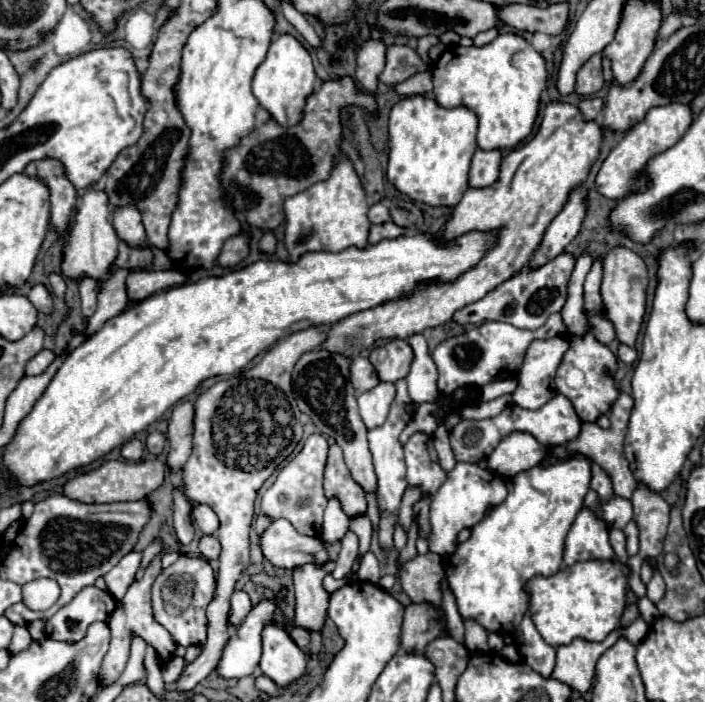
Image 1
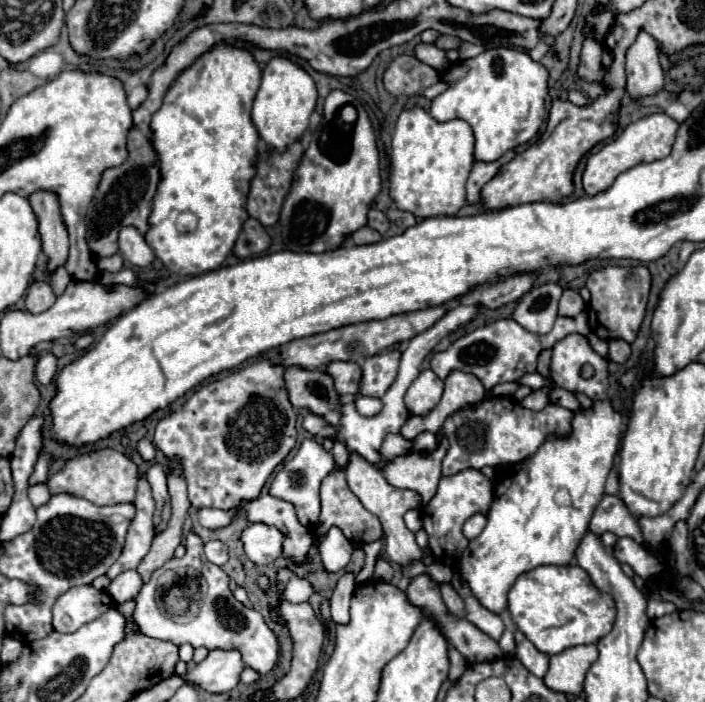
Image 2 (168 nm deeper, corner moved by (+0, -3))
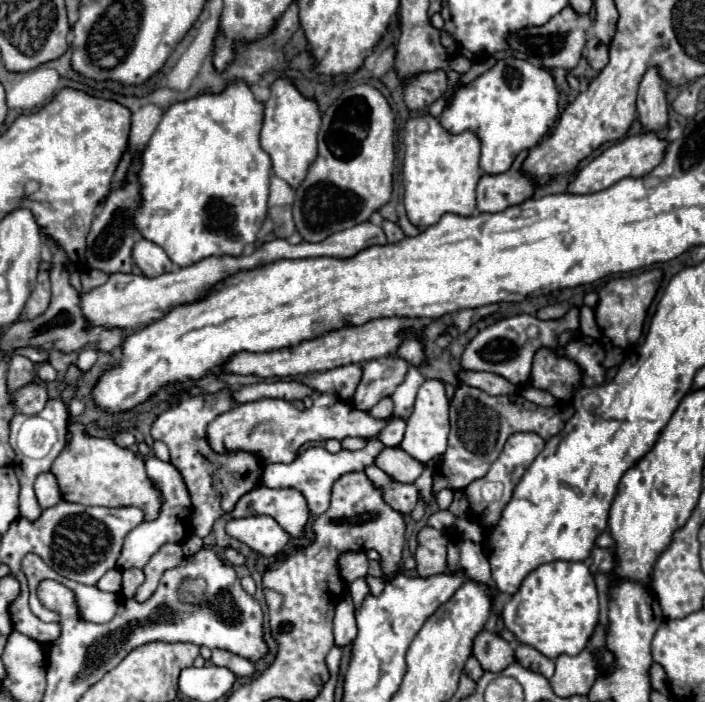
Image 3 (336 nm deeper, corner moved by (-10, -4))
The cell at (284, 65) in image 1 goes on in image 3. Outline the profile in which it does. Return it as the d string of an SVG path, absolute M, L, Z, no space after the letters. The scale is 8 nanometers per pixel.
M280 78L270 88L270 100L264 108L264 124L260 134L260 146L268 152L272 160L272 170L278 178L288 182L294 190L302 184L308 166L318 156L318 130L320 112L314 100L306 100L292 82Z

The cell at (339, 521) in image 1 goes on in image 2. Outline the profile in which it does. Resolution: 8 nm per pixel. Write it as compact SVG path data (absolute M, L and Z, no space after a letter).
M332 527L322 537L322 543L318 549L326 571L342 571L348 565L350 553L352 553L350 541L344 537L344 533L338 527Z

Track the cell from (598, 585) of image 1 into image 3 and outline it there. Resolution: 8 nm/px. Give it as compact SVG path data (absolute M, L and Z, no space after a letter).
M556 560L542 564L530 572L520 590L502 606L500 618L504 628L510 630L518 644L536 648L546 658L554 660L560 654L578 654L586 648L594 626L598 624L600 602L594 578L584 562Z

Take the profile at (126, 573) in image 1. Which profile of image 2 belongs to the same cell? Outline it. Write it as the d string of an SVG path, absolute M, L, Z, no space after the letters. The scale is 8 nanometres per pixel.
M140 477L134 505L136 505L136 517L130 523L130 529L126 535L126 547L124 547L122 555L118 557L118 561L106 573L108 579L114 579L116 575L120 575L128 569L136 569L138 563L146 557L150 543L154 539L154 525L152 525L154 499L152 499L152 491L150 491L146 477Z

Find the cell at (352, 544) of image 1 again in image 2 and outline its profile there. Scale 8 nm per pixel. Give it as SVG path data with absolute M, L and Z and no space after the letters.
M346 571L332 597L330 597L330 611L332 611L332 621L334 623L346 623L350 619L350 599L352 599L352 593L356 589L356 581L354 581L354 573Z

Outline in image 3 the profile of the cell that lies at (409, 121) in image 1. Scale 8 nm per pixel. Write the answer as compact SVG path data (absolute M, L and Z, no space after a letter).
M430 114L410 118L403 129L403 142L406 144L406 154L404 154L402 164L402 176L404 185L403 205L410 222L418 228L428 228L436 224L442 214L460 214L460 216L470 216L476 210L476 184L482 178L478 158L480 158L480 140L472 132L462 132L462 134L450 134L446 132L436 118Z

